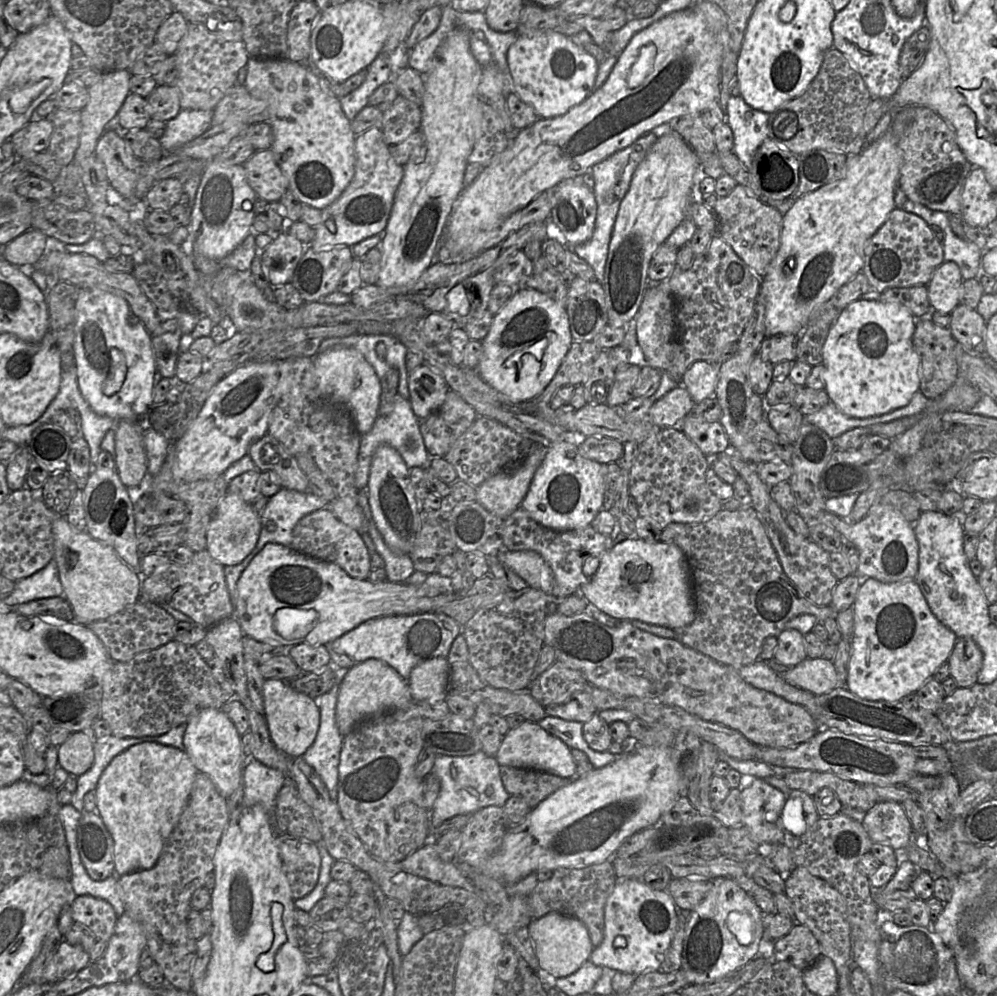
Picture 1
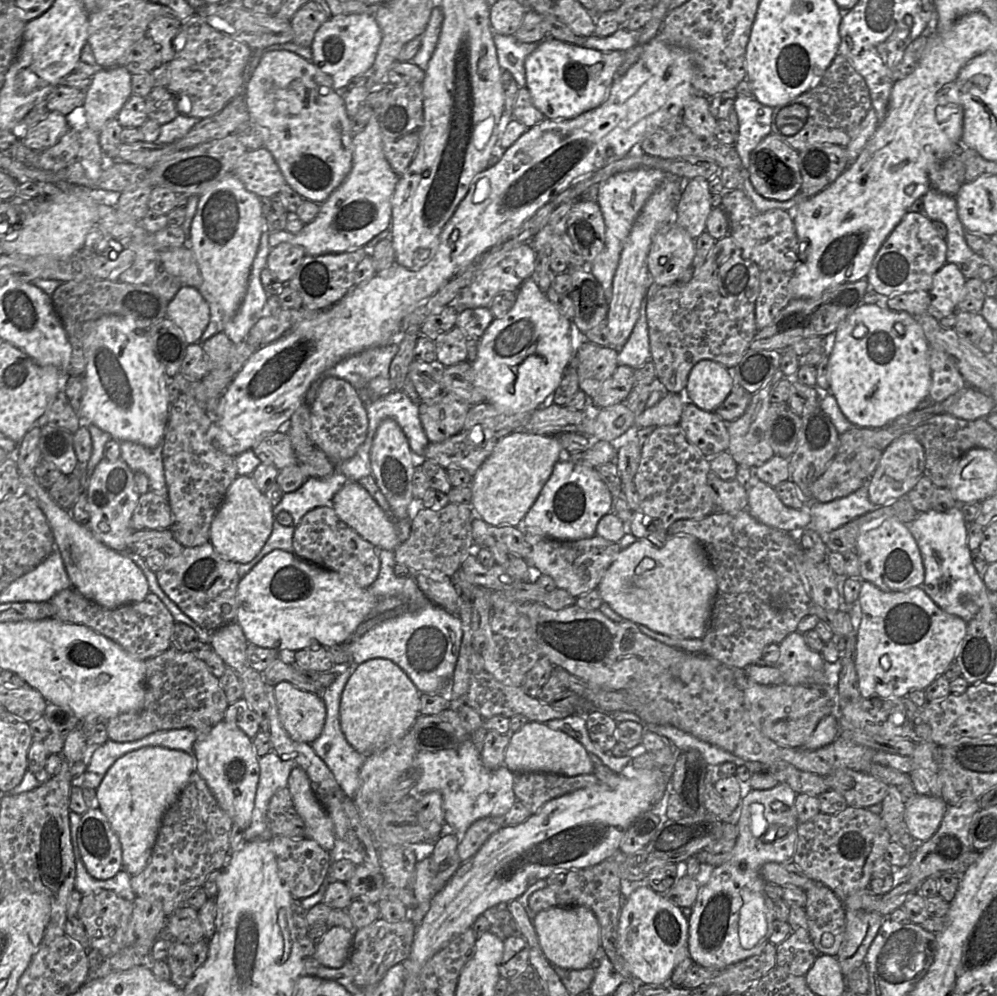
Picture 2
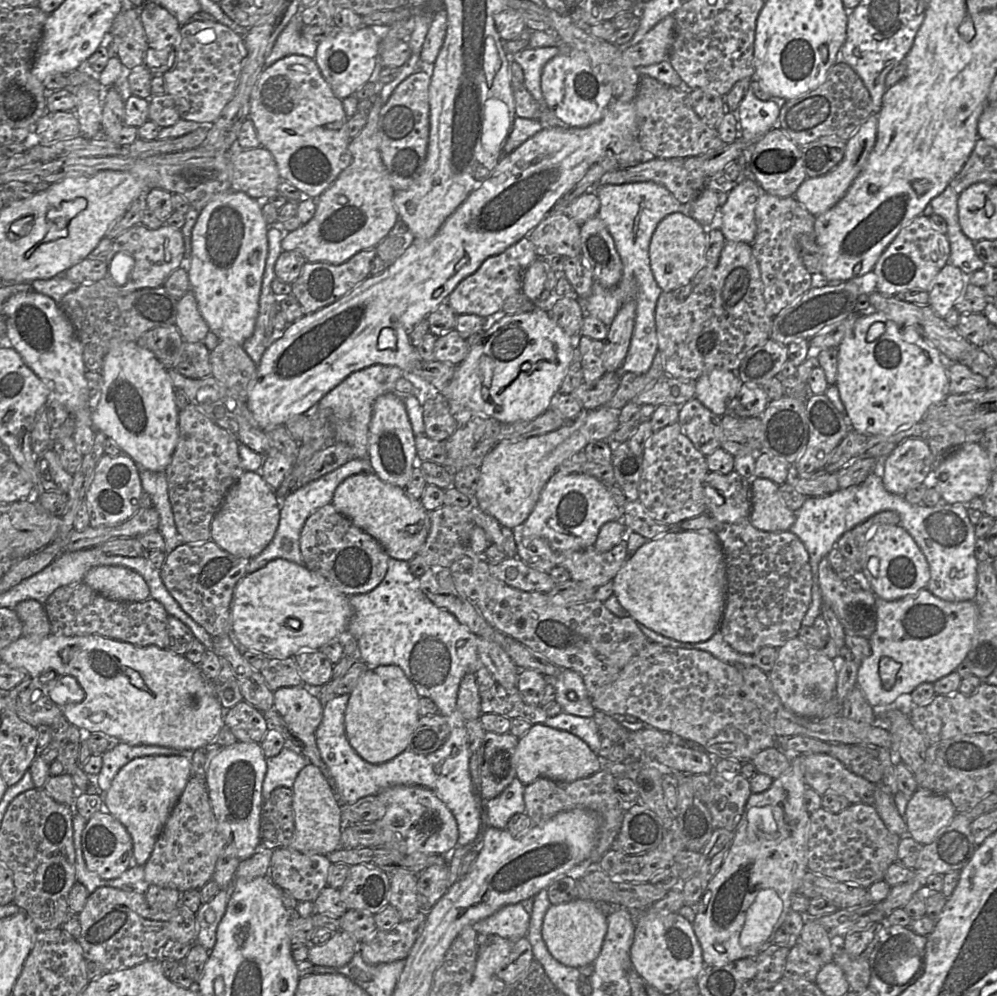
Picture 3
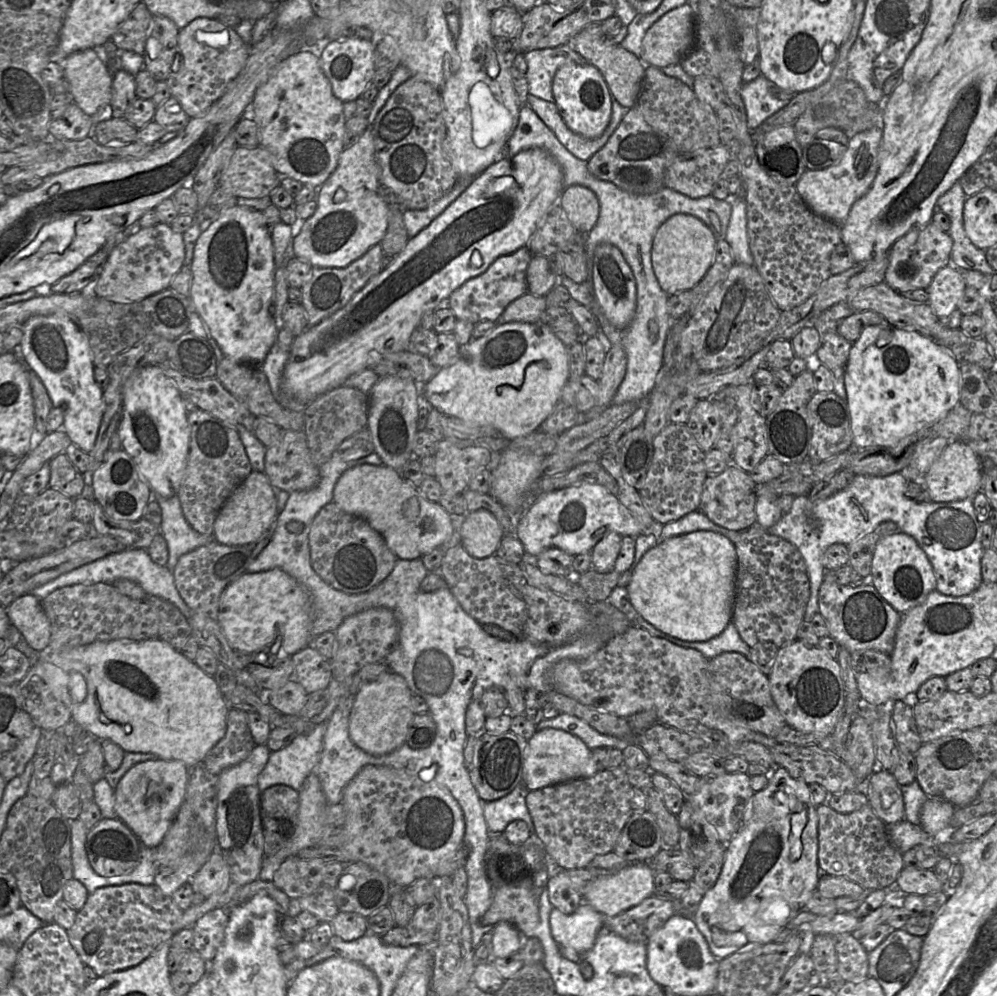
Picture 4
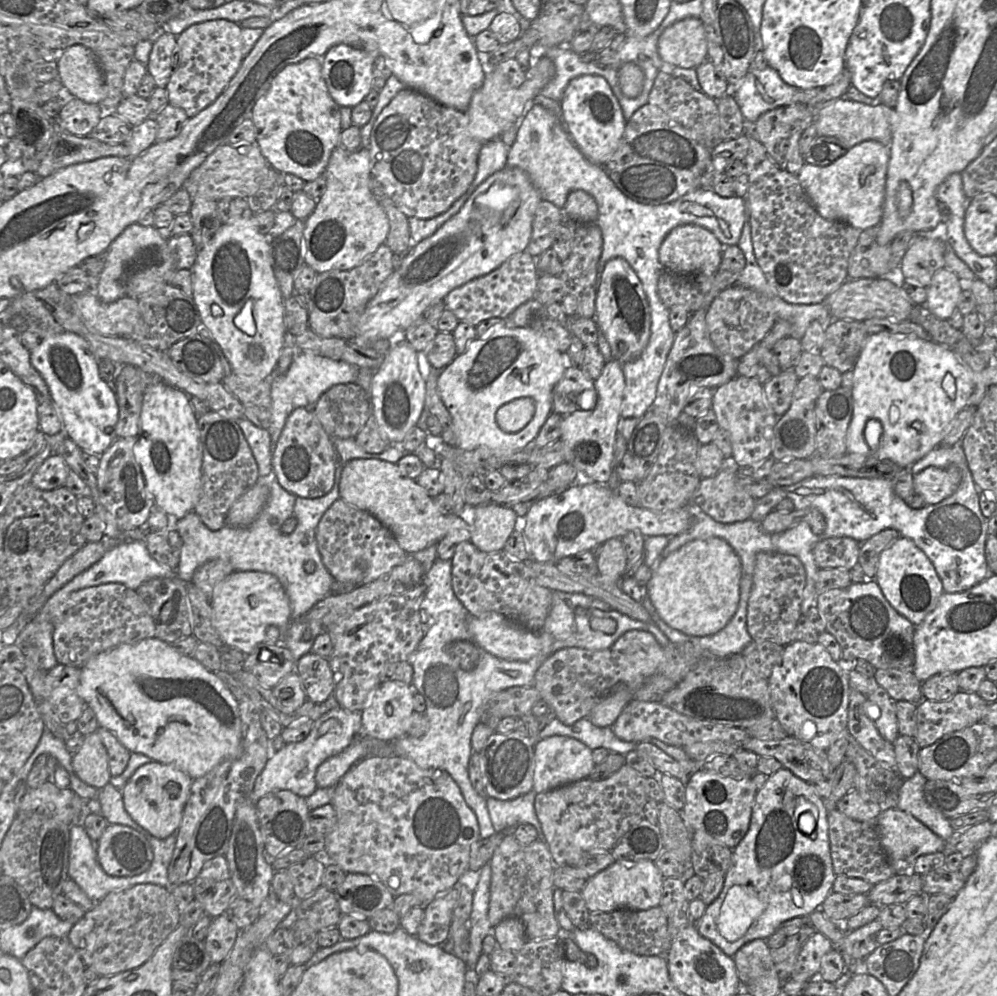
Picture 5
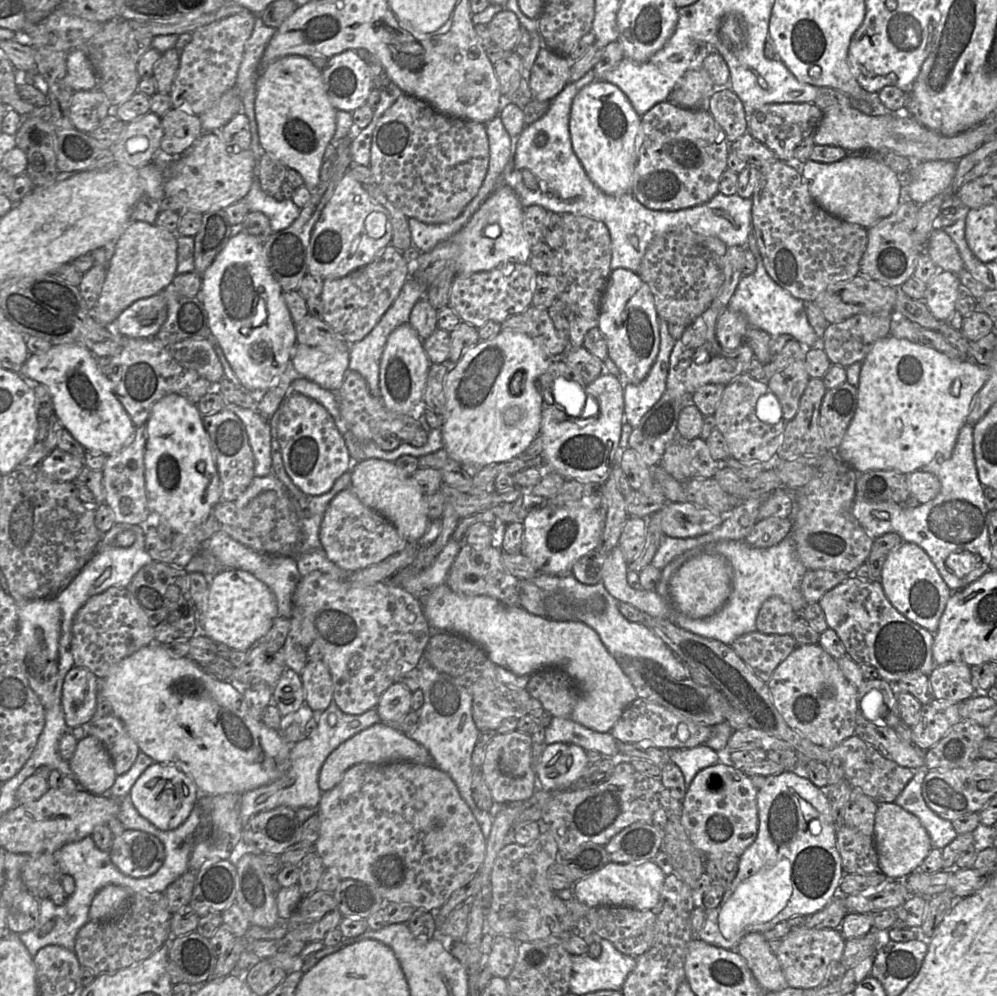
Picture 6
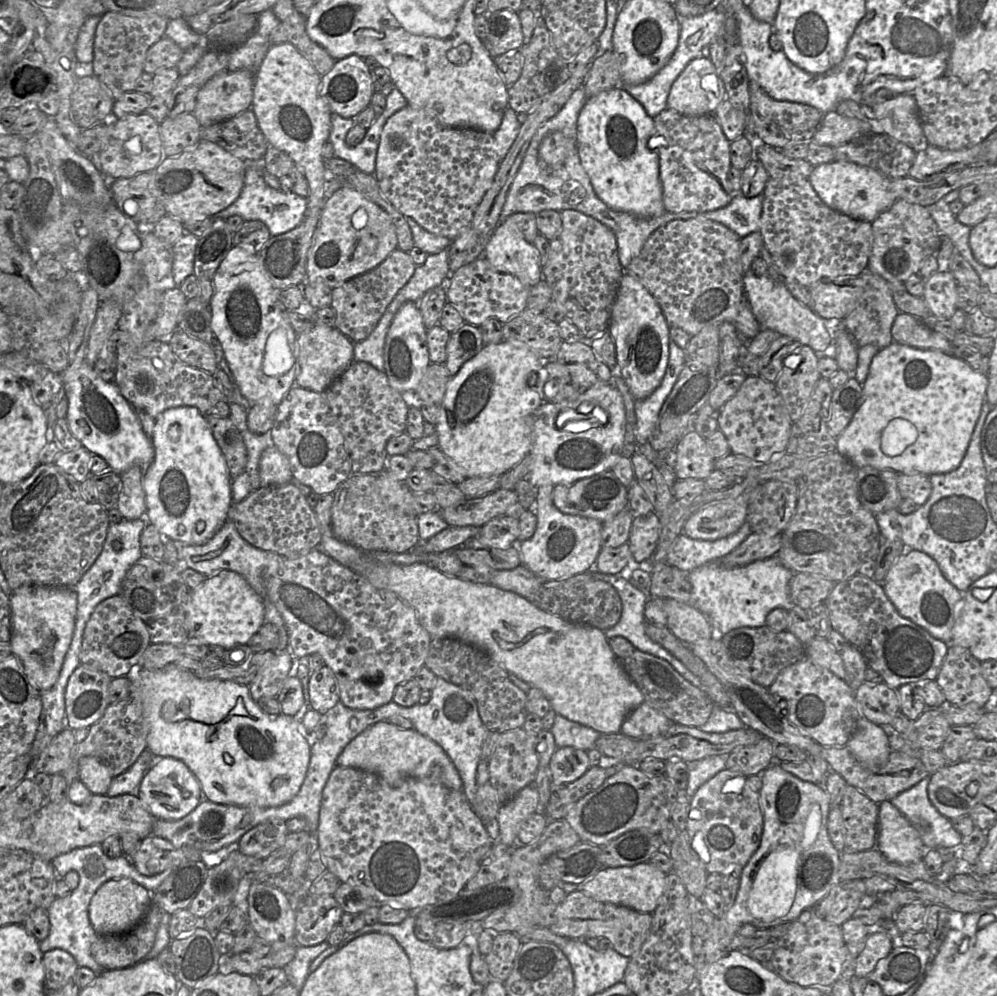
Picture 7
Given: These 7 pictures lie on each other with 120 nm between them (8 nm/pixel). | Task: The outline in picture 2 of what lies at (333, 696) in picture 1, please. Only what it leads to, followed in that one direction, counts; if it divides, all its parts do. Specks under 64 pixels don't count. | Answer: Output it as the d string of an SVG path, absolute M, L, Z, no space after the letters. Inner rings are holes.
M349 664L347 667L338 667L334 682L321 691L326 707L326 718L321 734L311 743L313 750L330 769L342 791L352 800L360 784L359 772L366 757L358 753L344 737L340 726L339 710L343 690L356 666L358 665Z

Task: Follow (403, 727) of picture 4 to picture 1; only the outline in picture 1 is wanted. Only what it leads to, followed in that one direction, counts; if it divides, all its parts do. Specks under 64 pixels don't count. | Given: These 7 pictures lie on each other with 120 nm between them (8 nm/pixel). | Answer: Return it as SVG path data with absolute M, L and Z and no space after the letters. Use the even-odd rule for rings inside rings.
M379 659L355 663L340 686L336 706L336 721L342 737L352 732L364 720L393 710L405 709L413 703L411 692L401 675Z

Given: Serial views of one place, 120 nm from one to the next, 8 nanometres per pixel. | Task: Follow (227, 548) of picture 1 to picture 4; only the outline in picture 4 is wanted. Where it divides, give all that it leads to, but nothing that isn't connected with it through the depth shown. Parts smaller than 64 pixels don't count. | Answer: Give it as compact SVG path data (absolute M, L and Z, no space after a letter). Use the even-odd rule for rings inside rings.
M252 470L227 499L214 523L214 541L225 546L256 543L277 519L277 499L274 487L264 472Z

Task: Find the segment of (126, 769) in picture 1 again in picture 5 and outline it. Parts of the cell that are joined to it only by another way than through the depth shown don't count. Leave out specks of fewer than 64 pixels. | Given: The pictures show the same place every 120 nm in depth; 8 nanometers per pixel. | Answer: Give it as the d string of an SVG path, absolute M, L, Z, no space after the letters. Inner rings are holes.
M156 761L140 766L122 788L125 810L153 836L164 839L176 833L181 823L193 779L179 768Z

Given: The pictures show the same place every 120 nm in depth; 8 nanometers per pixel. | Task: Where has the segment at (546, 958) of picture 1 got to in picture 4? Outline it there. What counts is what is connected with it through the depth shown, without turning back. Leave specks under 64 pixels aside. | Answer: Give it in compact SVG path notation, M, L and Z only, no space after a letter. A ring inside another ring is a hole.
M585 901L571 914L554 907L549 918L551 934L559 946L571 947L581 954L594 945L604 918Z

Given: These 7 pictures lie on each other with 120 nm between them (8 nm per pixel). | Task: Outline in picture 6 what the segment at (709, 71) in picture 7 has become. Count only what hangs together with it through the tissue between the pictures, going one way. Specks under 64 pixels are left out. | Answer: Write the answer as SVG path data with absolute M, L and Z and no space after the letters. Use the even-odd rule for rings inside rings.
M693 67L684 74L668 101L687 109L707 109L707 101L714 91L709 73L702 67Z

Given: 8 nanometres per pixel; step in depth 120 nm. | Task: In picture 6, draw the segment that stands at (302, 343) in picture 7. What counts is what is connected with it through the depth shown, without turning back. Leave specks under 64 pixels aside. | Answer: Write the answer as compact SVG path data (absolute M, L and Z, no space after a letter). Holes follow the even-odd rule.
M296 344L292 367L296 375L336 392L349 371L350 350L328 354L315 347Z

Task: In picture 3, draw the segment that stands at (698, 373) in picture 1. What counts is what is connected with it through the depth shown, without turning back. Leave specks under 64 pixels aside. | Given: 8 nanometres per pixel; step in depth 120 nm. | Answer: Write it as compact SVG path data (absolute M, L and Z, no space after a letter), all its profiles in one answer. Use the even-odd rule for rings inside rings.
M714 369L695 381L695 398L714 414L722 416L729 412L729 403L742 386L735 372Z

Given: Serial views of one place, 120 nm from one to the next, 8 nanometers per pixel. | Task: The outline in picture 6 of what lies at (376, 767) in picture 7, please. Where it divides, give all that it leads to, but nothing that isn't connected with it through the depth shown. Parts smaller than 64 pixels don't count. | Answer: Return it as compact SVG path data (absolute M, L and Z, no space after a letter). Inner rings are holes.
M378 722L350 737L329 754L320 769L318 785L322 792L331 790L342 780L349 768L359 763L384 764L395 761L435 766L432 756L423 745L391 725Z

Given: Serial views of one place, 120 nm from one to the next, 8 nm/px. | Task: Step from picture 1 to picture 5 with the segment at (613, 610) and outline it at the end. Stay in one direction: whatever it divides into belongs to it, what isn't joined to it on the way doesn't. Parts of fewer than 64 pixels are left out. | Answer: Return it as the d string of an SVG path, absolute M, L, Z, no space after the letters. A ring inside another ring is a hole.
M696 539L666 558L655 561L646 586L660 618L671 628L689 636L709 636L723 629L736 613L740 601L742 565L733 547L724 539Z

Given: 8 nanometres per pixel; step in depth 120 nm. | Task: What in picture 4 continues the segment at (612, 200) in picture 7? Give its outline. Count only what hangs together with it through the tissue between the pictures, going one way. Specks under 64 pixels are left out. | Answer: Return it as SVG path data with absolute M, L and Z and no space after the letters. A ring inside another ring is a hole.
M590 63L561 66L552 82L554 103L566 125L575 133L594 139L607 128L612 114L611 91L601 71Z

